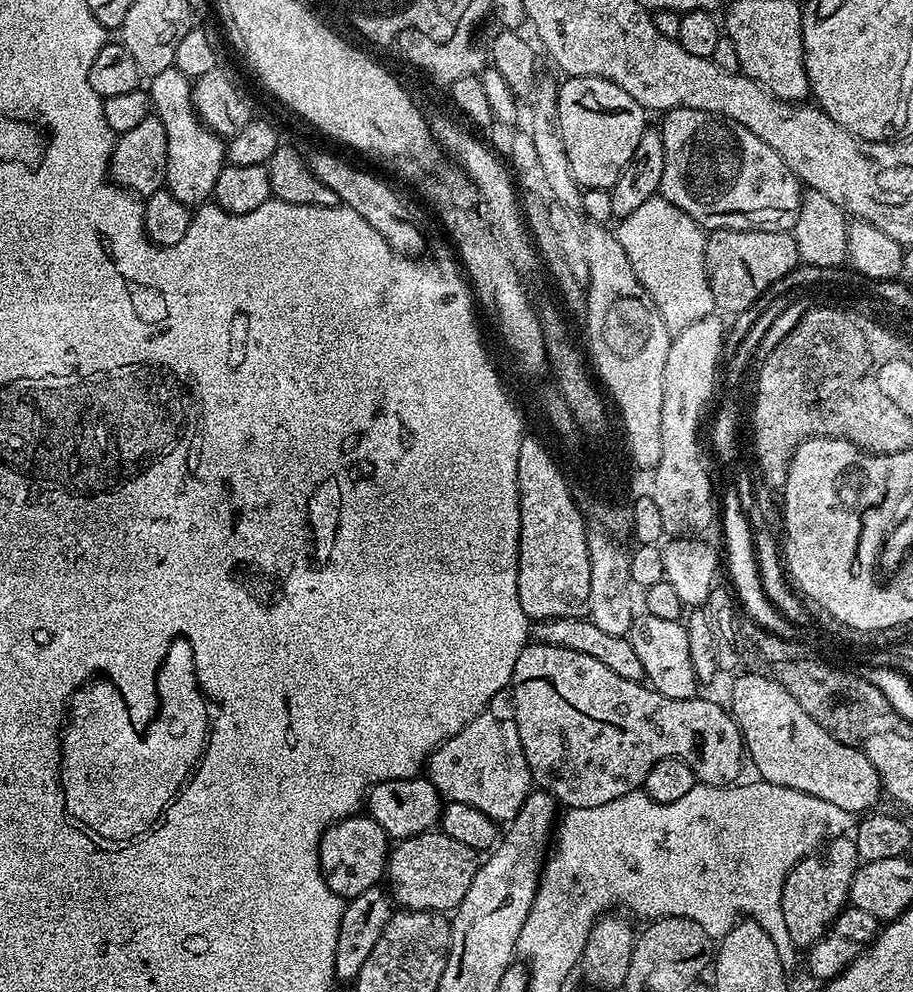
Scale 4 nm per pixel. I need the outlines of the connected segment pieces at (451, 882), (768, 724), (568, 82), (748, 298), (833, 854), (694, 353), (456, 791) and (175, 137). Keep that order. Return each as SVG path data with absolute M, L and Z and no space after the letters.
M441 830L423 832L422 835L414 835L410 839L399 841L389 851L386 878L391 895L401 907L409 911L434 911L444 914L454 910L462 902L462 898L466 898L466 890L470 890L470 882L478 867L476 858L476 850L455 838L448 837Z
M732 700L730 711L740 728L747 759L756 767L755 775L759 779L774 786L786 786L790 790L822 798L822 802L834 802L834 806L842 806L842 810L857 814L867 813L879 805L876 803L880 796L882 800L882 785L880 775L874 770L870 758L859 747L838 742L814 718L774 718L768 714L768 704L746 704L746 700Z
M569 76L556 90L556 125L560 128L562 146L566 146L566 158L570 162L570 170L574 178L585 188L606 188L611 190L614 182L626 170L628 163L634 158L634 150L638 150L638 141L646 130L644 116L646 109L626 90L622 90L614 82L603 80L597 76Z
M717 228L709 231L704 241L704 269L712 291L713 305L719 311L721 308L731 314L739 314L753 307L767 288L774 287L788 275L791 277L797 271L796 264L800 263L798 246L791 232Z
M847 835L835 837L823 852L824 856L809 854L795 864L782 890L782 918L786 918L786 930L800 950L815 944L831 929L836 915L849 903L852 879L862 863L855 839Z
M715 315L702 318L686 328L679 329L672 337L670 354L666 354L666 374L662 390L662 458L651 473L650 495L658 514L662 514L662 526L669 537L699 537L718 520L718 504L712 501L712 476L704 465L704 452L700 449L700 419L704 407L716 388L716 371L720 368L720 352L725 351L726 325Z
M511 691L494 694L494 698L490 698L488 705L465 728L458 730L458 734L448 740L443 740L429 755L426 776L441 797L448 799L449 796L452 799L449 801L453 805L480 810L495 822L511 822L524 799L534 788L526 754L522 750L522 738L518 738L518 722Z
M177 68L162 70L162 74L151 77L150 95L154 115L166 126L168 135L168 161L166 162L165 185L178 202L199 206L209 199L218 182L218 174L226 163L226 144L216 133L200 122L196 108L192 105L192 84Z

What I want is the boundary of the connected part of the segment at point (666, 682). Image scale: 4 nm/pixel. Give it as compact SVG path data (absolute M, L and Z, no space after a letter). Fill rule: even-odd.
M640 614L632 623L627 637L634 646L634 654L638 654L638 662L642 662L647 683L654 691L679 700L690 700L697 695L698 681L694 662L690 660L690 638L686 638L686 627L680 620Z

